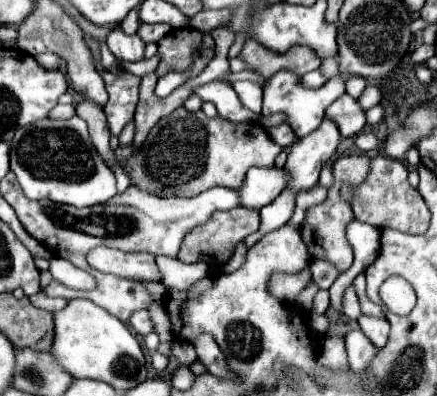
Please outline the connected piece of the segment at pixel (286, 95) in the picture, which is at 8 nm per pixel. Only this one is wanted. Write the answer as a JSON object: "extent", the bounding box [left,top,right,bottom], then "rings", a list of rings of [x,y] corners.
{"extent":[263,69,335,137],"rings":[[[283,69],[277,71],[277,75],[273,75],[271,79],[267,79],[263,87],[263,115],[275,115],[275,113],[283,113],[287,115],[287,125],[295,131],[295,137],[305,137],[307,133],[315,131],[319,127],[319,123],[323,121],[325,109],[333,103],[335,93],[331,93],[333,97],[327,95],[327,87],[319,87],[319,89],[307,89],[301,85],[301,77]]]}

